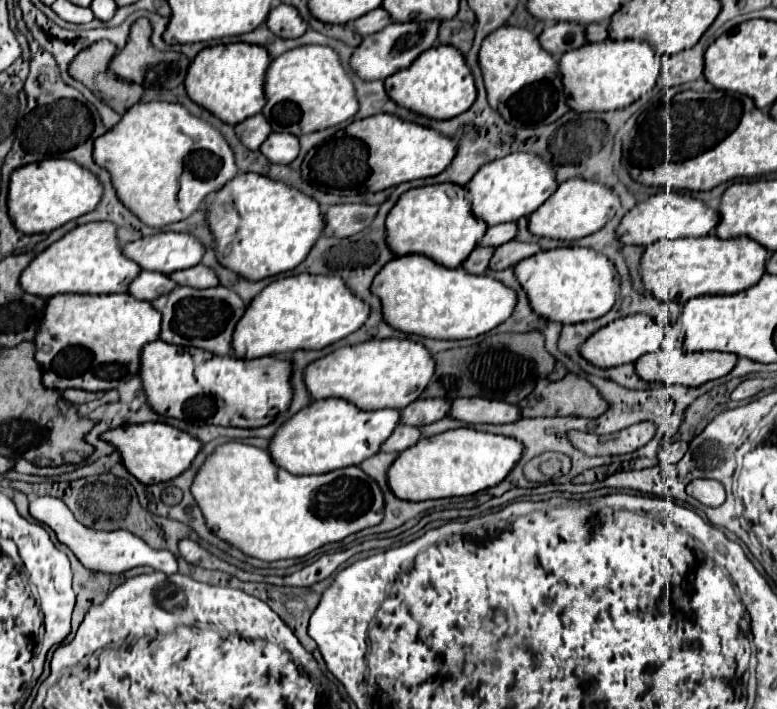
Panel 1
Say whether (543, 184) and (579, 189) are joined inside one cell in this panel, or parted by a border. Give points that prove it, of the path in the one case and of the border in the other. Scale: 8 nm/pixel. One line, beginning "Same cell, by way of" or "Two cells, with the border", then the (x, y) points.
Two cells, with the border (527, 218), (531, 214), (533, 214), (533, 212), (536, 212), (537, 208), (540, 208), (557, 191), (557, 188), (560, 186), (560, 183)

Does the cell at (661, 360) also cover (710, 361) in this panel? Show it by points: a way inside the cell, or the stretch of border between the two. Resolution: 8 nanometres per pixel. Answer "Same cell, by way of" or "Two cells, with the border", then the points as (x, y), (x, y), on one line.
Same cell, by way of (685, 364)

